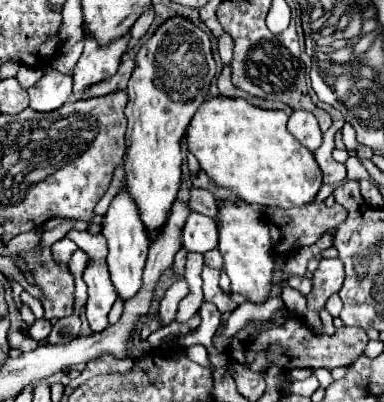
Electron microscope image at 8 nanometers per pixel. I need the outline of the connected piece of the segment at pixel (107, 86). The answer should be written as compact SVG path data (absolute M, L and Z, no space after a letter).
M123 60L119 64L119 70L115 76L111 76L109 80L103 80L91 88L87 88L85 92L85 98L93 98L93 96L107 96L111 92L117 92L117 90L125 90L127 88L127 82L131 78L131 72L135 68L135 60Z

